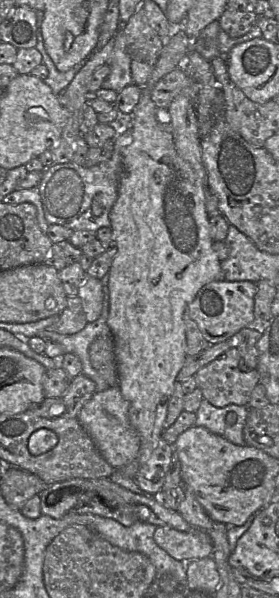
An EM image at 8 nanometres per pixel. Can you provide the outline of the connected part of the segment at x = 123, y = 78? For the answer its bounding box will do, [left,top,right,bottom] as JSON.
[101,19,134,93]

